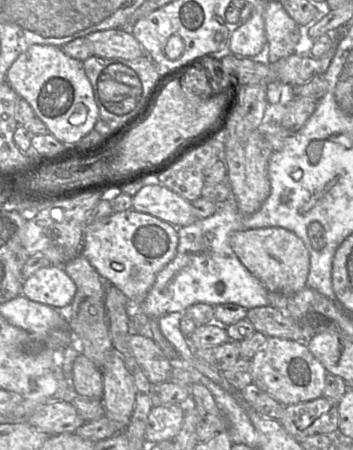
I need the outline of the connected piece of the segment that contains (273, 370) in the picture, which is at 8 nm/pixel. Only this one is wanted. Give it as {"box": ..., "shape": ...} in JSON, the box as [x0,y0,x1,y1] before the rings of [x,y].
{"box":[250,337,327,406],"shape":[[[268,337],[250,361],[253,383],[285,406],[323,396],[327,371],[310,352],[307,343]]]}

